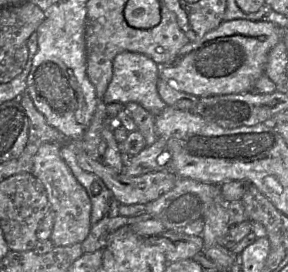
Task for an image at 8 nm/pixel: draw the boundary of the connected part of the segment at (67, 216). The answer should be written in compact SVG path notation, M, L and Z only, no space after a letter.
M54 143L42 144L34 157L34 164L32 169L32 174L41 182L46 191L47 199L50 204L50 209L55 213L55 221L50 236L50 240L56 247L70 246L82 242L89 234L91 228L90 198L86 190L77 182L70 169L61 158L60 148L61 145L59 144Z

